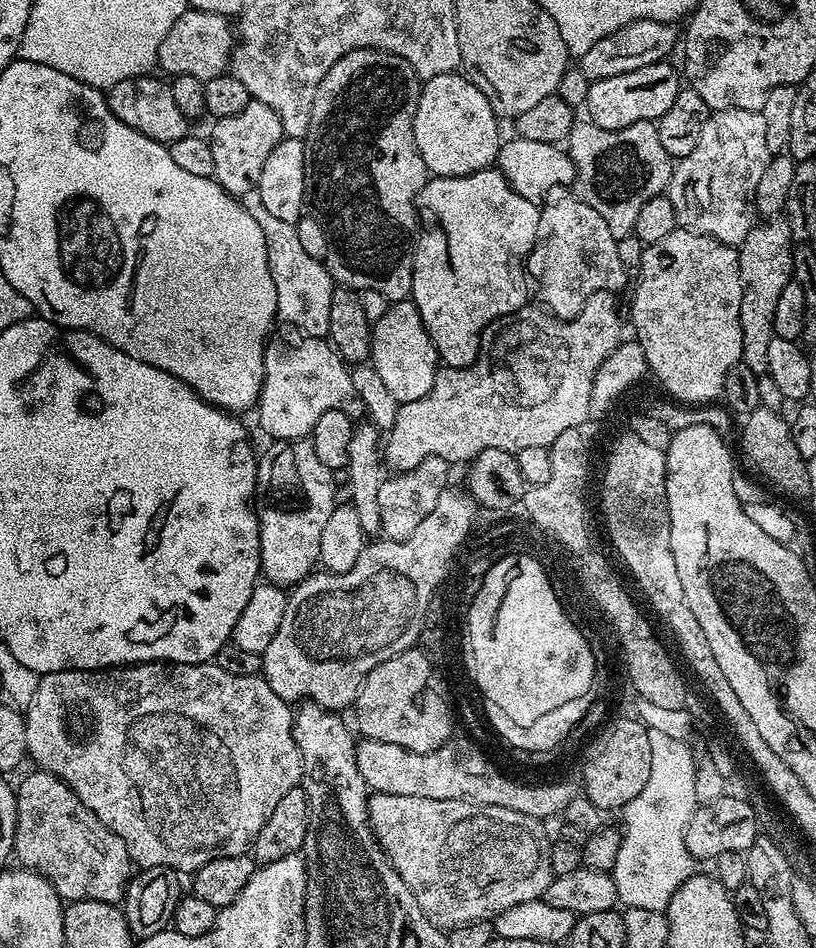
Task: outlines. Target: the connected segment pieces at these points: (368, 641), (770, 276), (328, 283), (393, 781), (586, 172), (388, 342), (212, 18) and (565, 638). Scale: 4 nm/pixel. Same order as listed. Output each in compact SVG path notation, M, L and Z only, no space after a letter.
M449 486L442 494L438 494L438 506L434 506L434 510L422 518L410 538L376 538L380 540L373 544L372 541L365 543L362 554L358 554L358 562L354 562L350 570L316 570L295 585L288 592L288 605L282 626L278 626L278 634L274 634L270 646L266 646L262 653L262 675L270 690L274 690L274 694L283 700L311 702L335 713L344 710L340 708L351 709L366 674L370 674L374 666L386 662L386 658L402 654L419 641L420 632L424 628L426 606L440 587L444 565L457 541L464 536L471 516L472 504L464 496L457 495L454 487Z
M768 218L757 223L746 234L738 246L740 254L740 277L744 293L740 307L740 325L742 326L742 354L740 359L754 375L763 376L768 371L766 362L768 348L772 341L772 319L774 309L778 307L778 294L794 279L792 271L792 249L794 241L787 219Z
M257 189L247 191L240 197L241 204L262 229L266 241L267 266L274 281L277 317L300 330L305 337L323 339L327 337L330 318L330 300L333 298L335 281L328 269L306 253L299 245L295 225L284 222L270 214L263 205Z
M361 739L356 746L358 774L368 783L372 792L382 794L406 794L410 798L438 798L439 800L469 800L475 804L493 804L506 806L506 810L518 810L518 814L532 816L541 822L547 816L559 817L564 807L572 800L569 787L523 788L520 784L510 783L510 778L500 769L495 768L472 744L456 744L449 742L433 752L411 752L402 746L394 746L388 742Z
M587 118L577 119L569 132L566 151L573 162L572 191L586 206L602 214L610 234L617 238L633 235L638 210L667 189L674 167L673 157L666 154L650 120L634 122L634 126L622 130L602 130Z
M411 299L397 300L389 303L386 314L372 324L372 351L370 363L372 369L382 378L382 386L394 394L397 405L414 402L426 398L430 394L430 386L434 386L434 378L438 371L438 357L434 350L434 342L430 342L430 334L426 334L426 326L418 314L415 304Z
M194 8L184 12L182 18L170 26L166 38L162 38L156 63L159 71L168 72L169 77L193 76L205 81L218 78L229 71L233 47L234 28L229 17Z
M506 556L493 565L468 608L466 630L470 634L472 657L478 665L475 683L481 696L492 696L492 700L496 700L512 720L520 720L520 724L528 724L528 720L536 720L540 712L548 712L555 704L580 696L584 688L592 688L596 674L594 654L555 596L546 570L534 557Z

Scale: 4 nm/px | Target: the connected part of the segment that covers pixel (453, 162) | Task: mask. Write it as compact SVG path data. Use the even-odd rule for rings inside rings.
M459 71L438 74L423 81L412 129L414 146L422 154L432 176L465 176L493 167L502 145L496 112L486 102L486 94Z

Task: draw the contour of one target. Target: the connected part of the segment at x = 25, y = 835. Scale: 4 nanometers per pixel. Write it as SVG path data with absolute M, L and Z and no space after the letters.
M32 770L32 773L25 778L19 785L15 785L16 793L16 839L14 841L14 856L15 859L20 859L19 862L25 869L32 869L33 872L39 872L52 884L54 890L64 902L74 900L93 900L94 902L106 902L107 904L119 905L124 899L124 892L128 888L128 882L134 875L134 865L130 854L126 850L126 842L122 842L122 838L118 838L118 834L114 834L114 830L110 830L97 816L89 810L89 808L81 802L78 794L74 794L74 790L70 790L70 786L66 786L66 782L62 782L54 774L49 772L41 772Z

